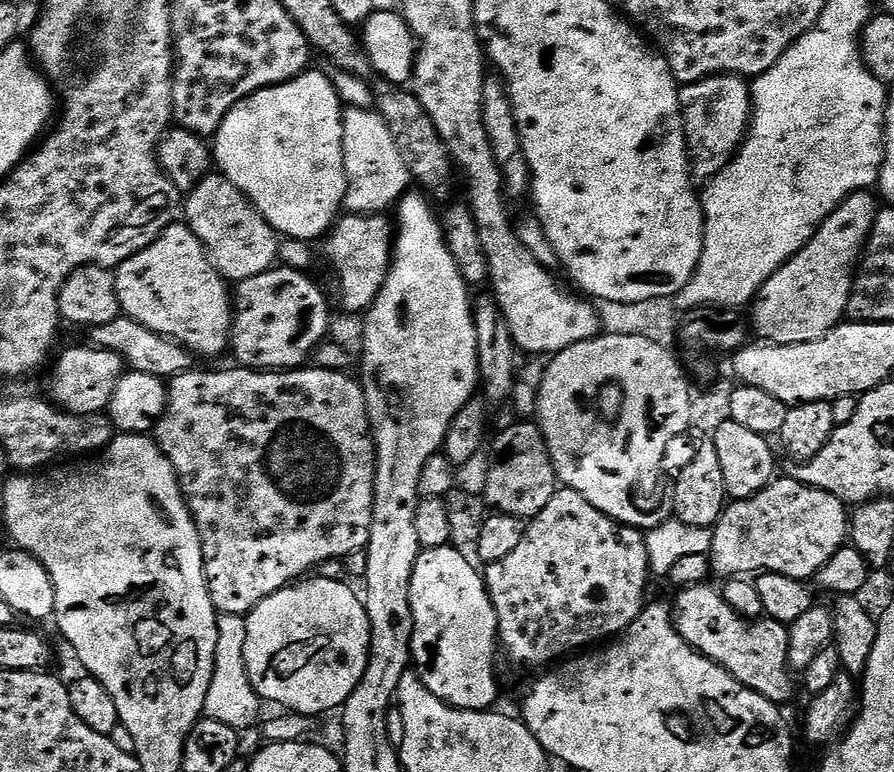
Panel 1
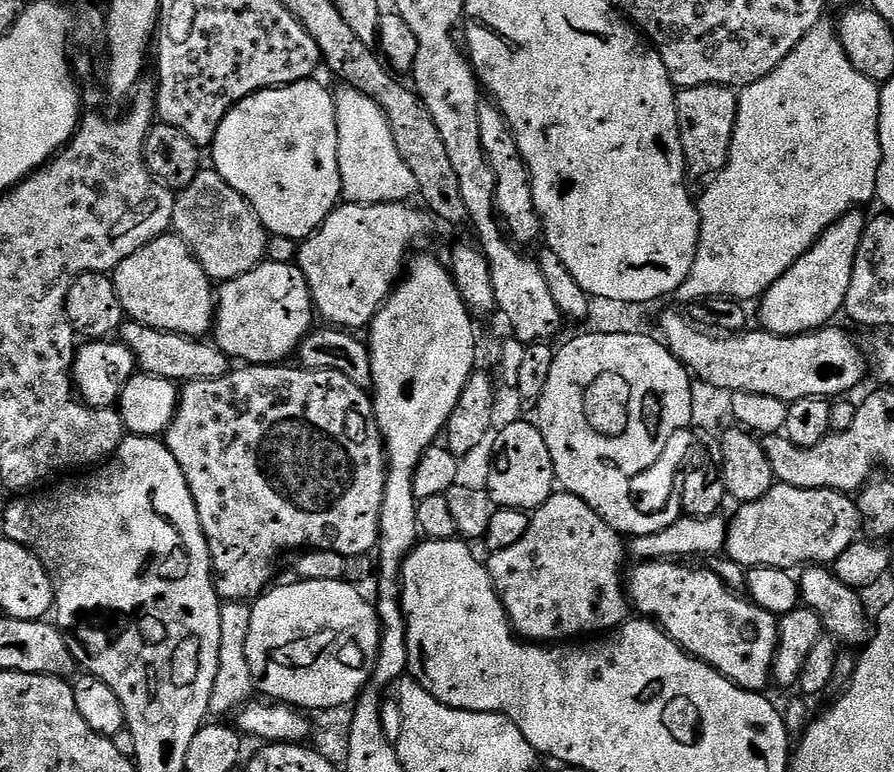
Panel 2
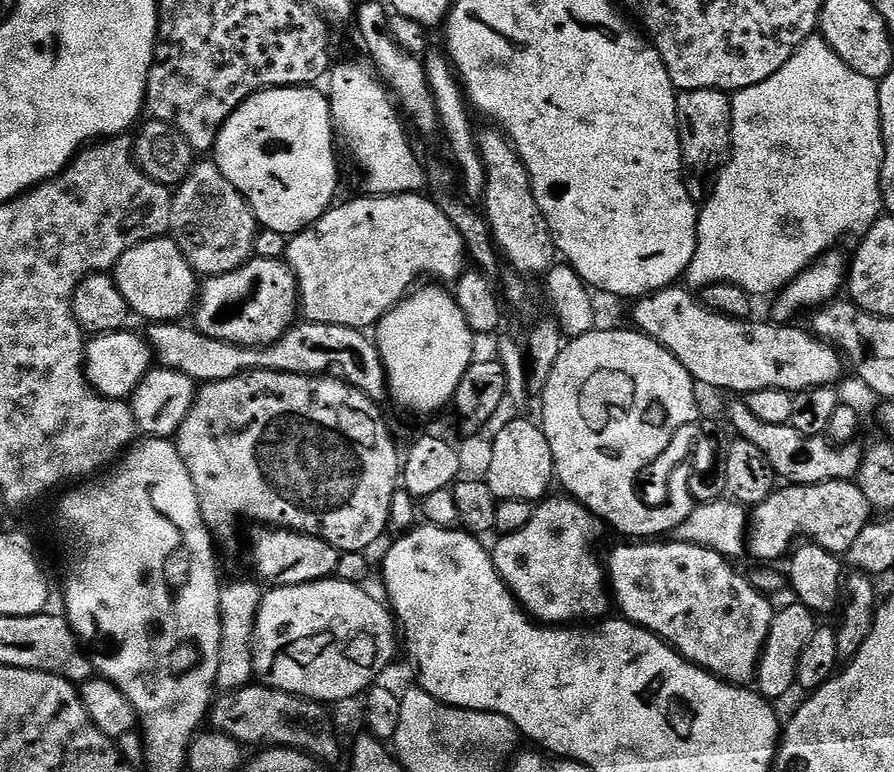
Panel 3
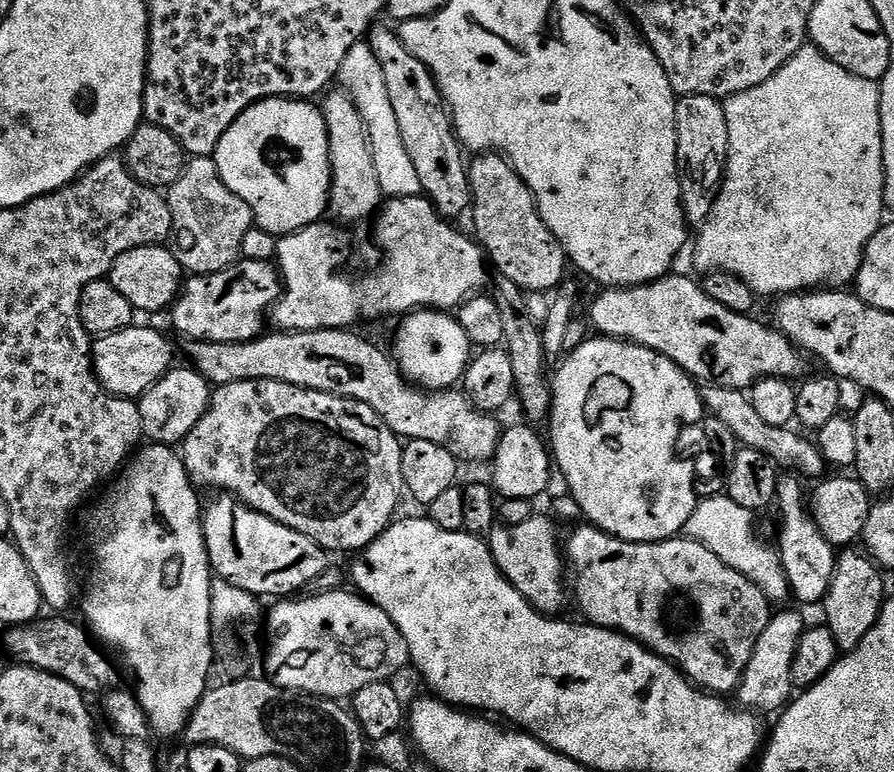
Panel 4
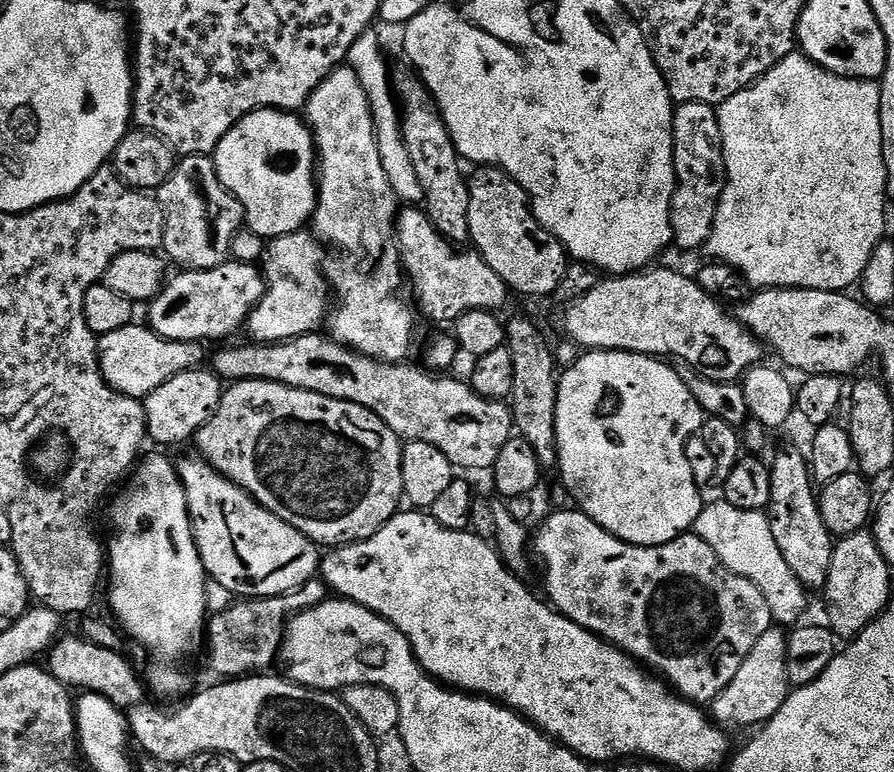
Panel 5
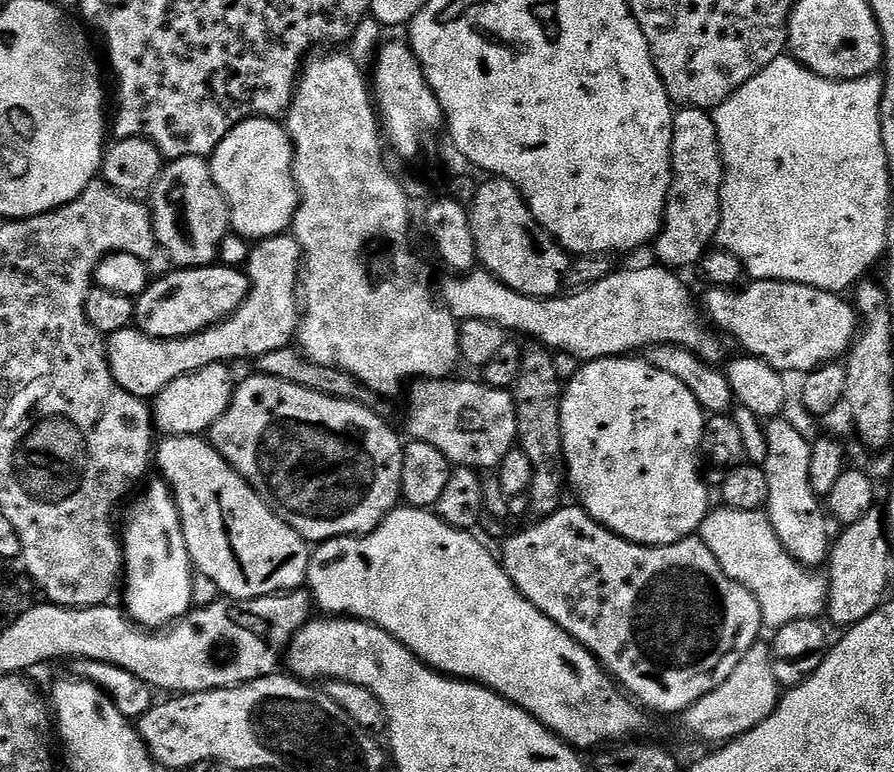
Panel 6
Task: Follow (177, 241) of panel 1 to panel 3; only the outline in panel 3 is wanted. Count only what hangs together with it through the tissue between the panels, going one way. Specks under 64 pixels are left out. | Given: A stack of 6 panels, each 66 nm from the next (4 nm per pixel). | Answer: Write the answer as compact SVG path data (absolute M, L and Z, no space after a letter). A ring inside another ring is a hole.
M171 238L147 240L122 254L114 269L114 279L129 309L144 322L180 322L195 309L198 274Z

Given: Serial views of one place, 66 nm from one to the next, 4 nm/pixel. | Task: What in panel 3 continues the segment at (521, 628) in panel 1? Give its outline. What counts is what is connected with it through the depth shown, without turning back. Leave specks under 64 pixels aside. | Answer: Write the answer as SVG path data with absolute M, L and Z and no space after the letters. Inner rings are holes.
M559 495L537 503L530 522L514 534L501 535L496 549L493 547L490 555L505 586L512 591L516 603L531 619L545 626L572 626L577 623L575 620L599 621L609 615L608 604L610 608L610 584L606 579L606 568L602 556L596 553L602 522L577 500Z

